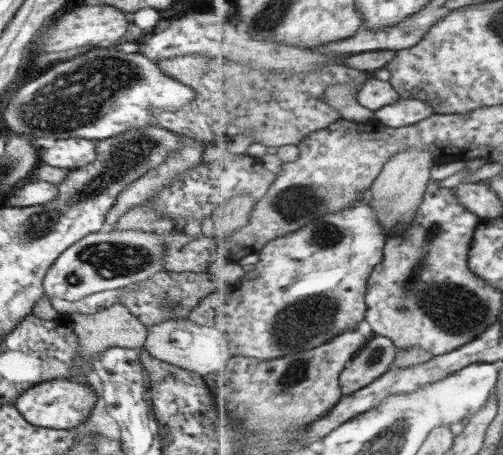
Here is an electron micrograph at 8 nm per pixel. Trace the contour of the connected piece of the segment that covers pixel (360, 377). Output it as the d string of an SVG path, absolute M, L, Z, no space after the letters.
M376 335L371 339L341 375L344 395L351 395L386 375L393 368L399 350L391 338Z

